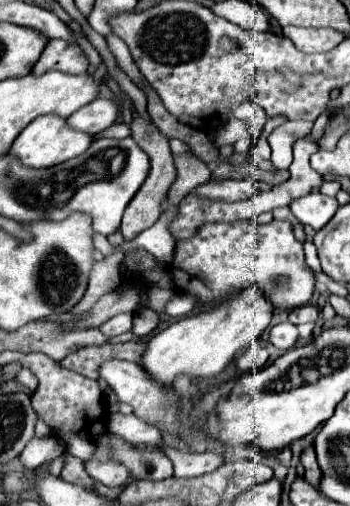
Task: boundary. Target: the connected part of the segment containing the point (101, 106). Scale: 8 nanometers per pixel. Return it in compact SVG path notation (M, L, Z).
M94 99L92 103L84 105L76 113L72 113L66 123L72 129L96 135L108 129L118 117L118 103L110 99Z

